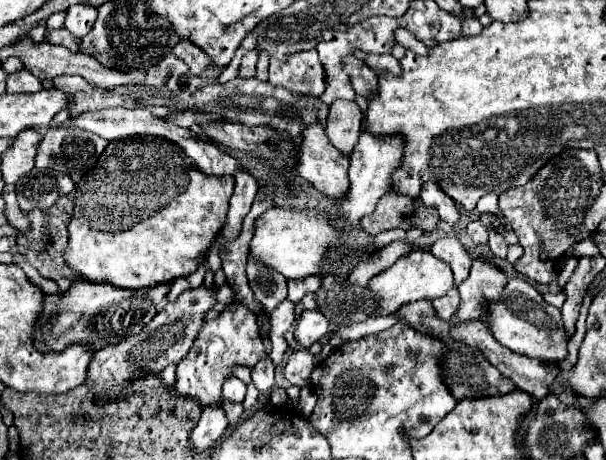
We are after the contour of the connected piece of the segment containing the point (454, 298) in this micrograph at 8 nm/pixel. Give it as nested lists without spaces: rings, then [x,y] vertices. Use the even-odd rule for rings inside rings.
[[[454,287],[448,295],[444,295],[442,299],[434,299],[434,301],[432,301],[434,309],[438,311],[438,315],[440,315],[442,319],[446,319],[446,321],[450,321],[450,319],[456,315],[458,303],[460,303],[460,295],[458,295],[458,289],[456,289],[456,287]]]

